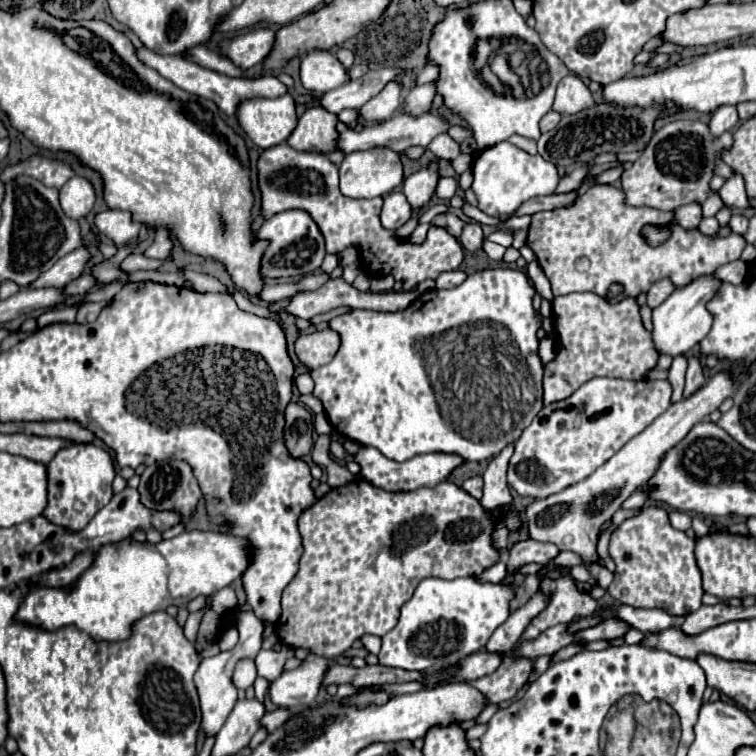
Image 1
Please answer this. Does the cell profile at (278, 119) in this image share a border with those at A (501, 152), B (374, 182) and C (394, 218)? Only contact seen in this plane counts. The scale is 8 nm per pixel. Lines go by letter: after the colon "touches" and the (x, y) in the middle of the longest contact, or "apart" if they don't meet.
A: apart
B: apart
C: apart

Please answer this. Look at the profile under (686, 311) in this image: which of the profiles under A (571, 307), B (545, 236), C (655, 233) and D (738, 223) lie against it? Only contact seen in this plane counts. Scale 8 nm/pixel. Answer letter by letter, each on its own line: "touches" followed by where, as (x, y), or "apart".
A: touches (652, 343)
B: touches (694, 279)
C: apart
D: apart

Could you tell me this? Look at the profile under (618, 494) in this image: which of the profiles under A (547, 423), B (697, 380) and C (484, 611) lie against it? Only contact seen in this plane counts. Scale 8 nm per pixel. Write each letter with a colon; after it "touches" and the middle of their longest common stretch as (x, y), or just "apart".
A: touches (607, 460)
B: touches (697, 390)
C: apart

